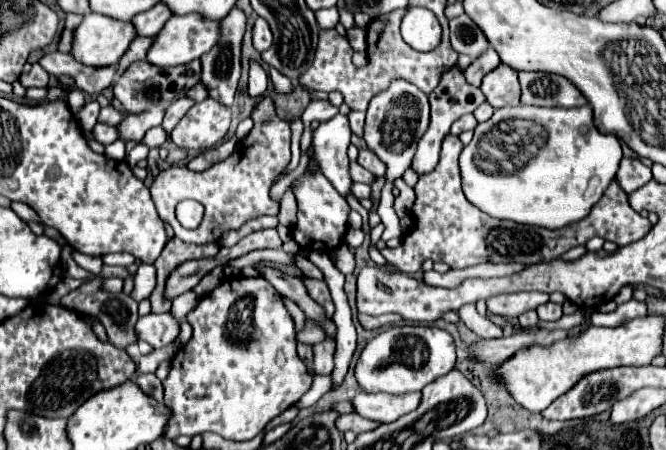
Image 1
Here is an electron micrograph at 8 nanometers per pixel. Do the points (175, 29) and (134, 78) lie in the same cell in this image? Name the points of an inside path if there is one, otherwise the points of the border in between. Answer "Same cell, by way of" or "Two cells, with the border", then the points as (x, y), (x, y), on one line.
Two cells, with the border (145, 60), (148, 64), (157, 66), (158, 68), (166, 69), (186, 65), (191, 63), (191, 61), (194, 61), (195, 59), (200, 59)

